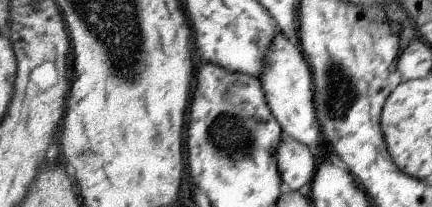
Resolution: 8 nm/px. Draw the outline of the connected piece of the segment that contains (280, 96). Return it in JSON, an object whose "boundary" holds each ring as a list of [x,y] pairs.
{"boundary":[[[278,31],[274,35],[274,43],[268,51],[268,63],[258,81],[266,95],[268,107],[272,111],[272,115],[276,115],[276,119],[280,121],[280,127],[284,129],[286,137],[304,143],[310,149],[310,153],[314,155],[314,151],[320,143],[320,131],[318,131],[320,123],[316,117],[316,105],[314,105],[312,89],[310,89],[312,71],[308,71],[302,55],[304,53],[300,53],[300,49],[294,45],[294,41],[290,41],[286,35],[280,35],[280,31]]]}

